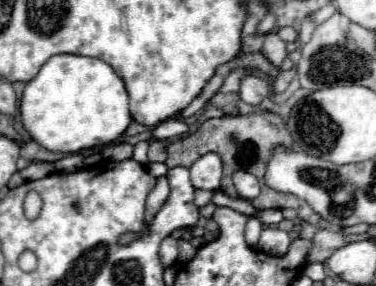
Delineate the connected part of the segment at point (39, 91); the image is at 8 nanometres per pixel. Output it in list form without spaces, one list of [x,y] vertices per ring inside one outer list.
[[[82,55],[50,57],[40,73],[26,83],[20,117],[24,129],[40,147],[66,155],[116,141],[132,121],[122,79],[104,61]]]

